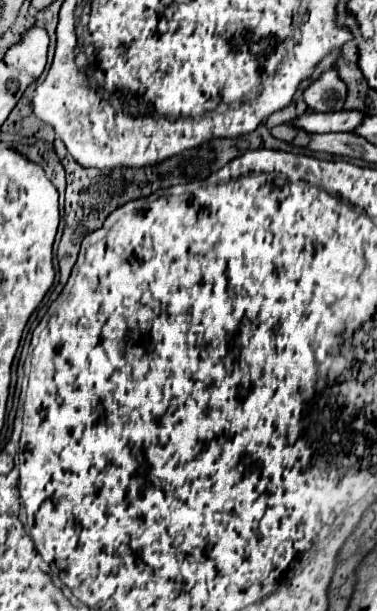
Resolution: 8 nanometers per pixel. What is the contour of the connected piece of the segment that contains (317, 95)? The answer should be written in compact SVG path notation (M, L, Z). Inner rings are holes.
M326 71L306 91L304 101L314 111L340 111L346 99L346 83L336 71Z

